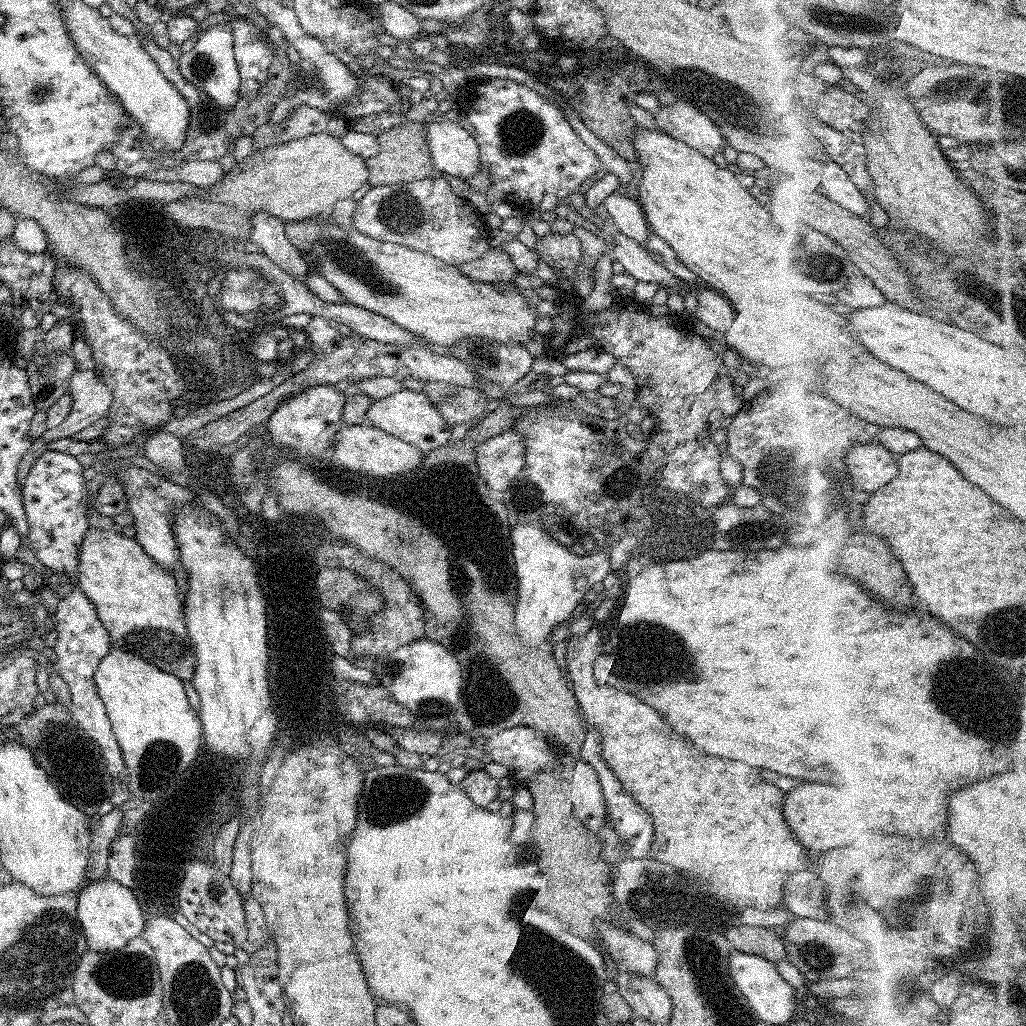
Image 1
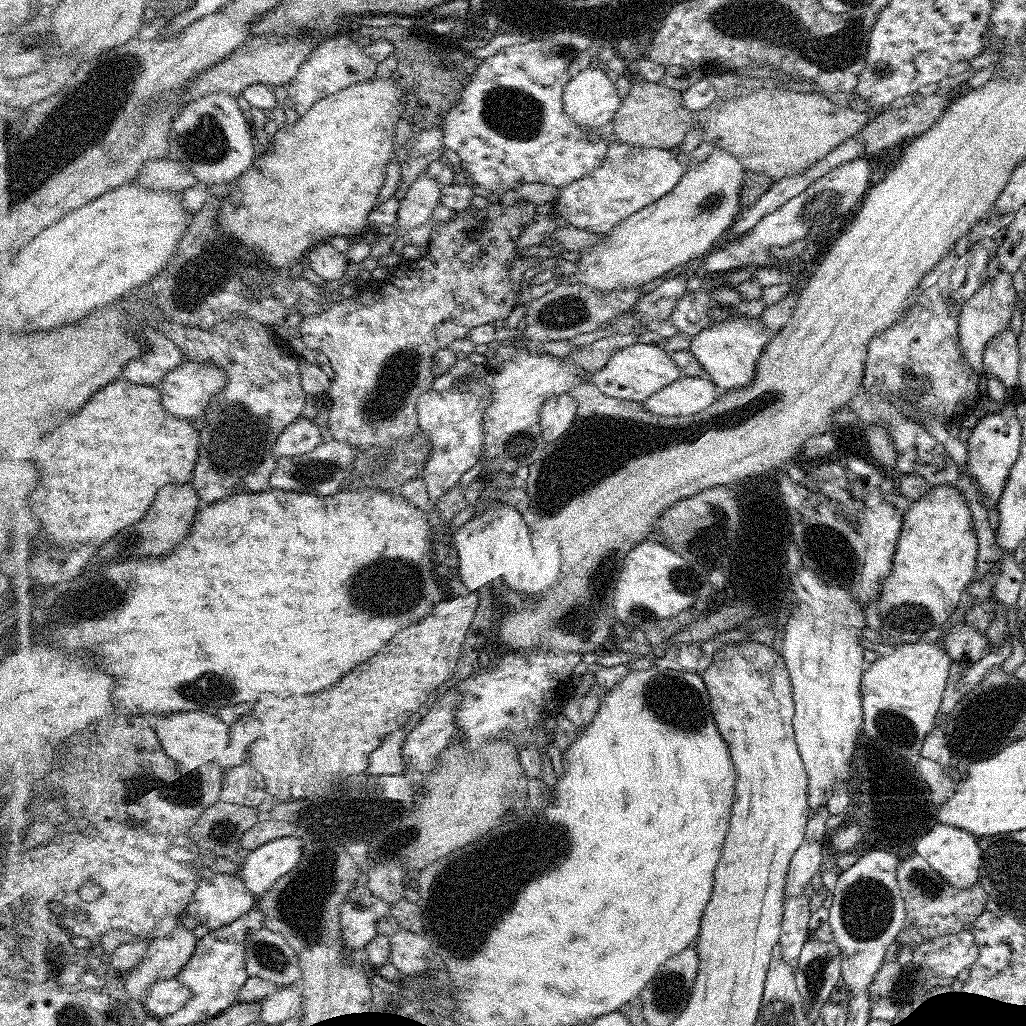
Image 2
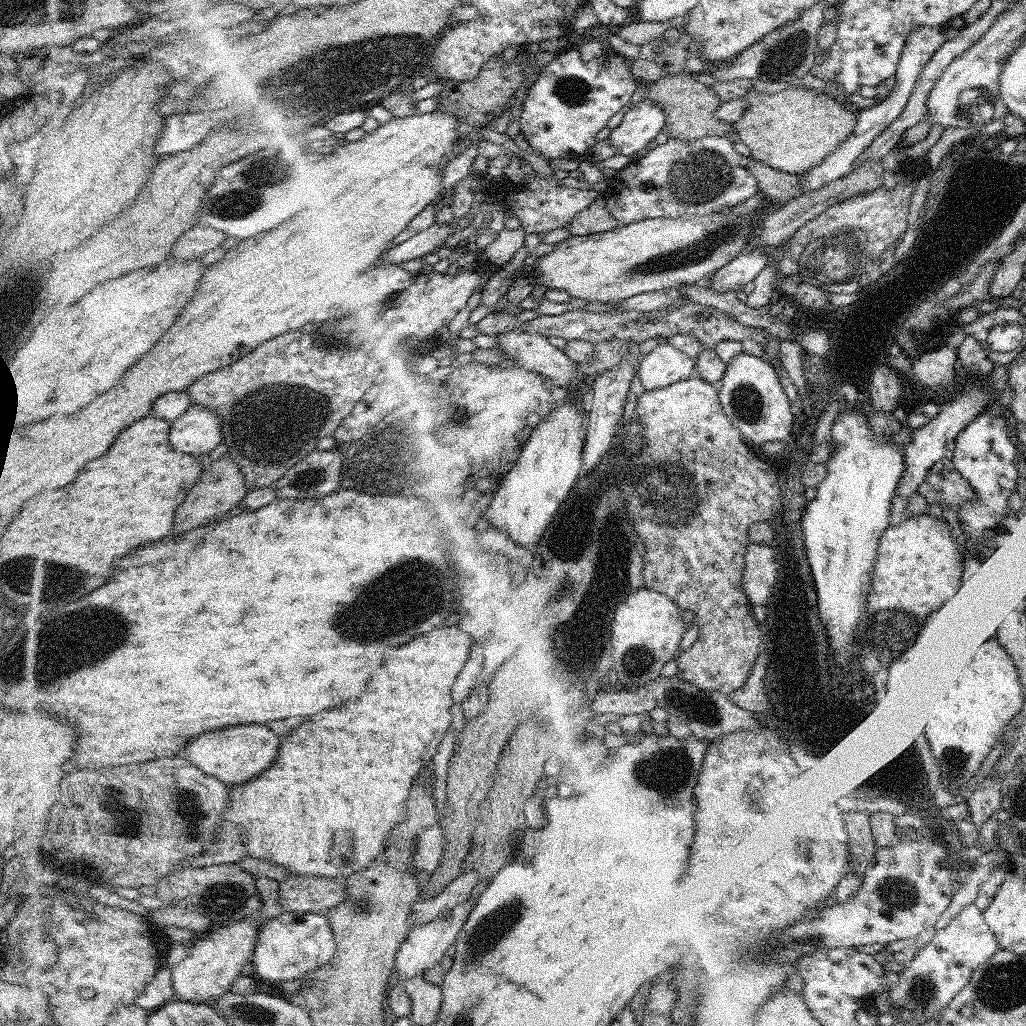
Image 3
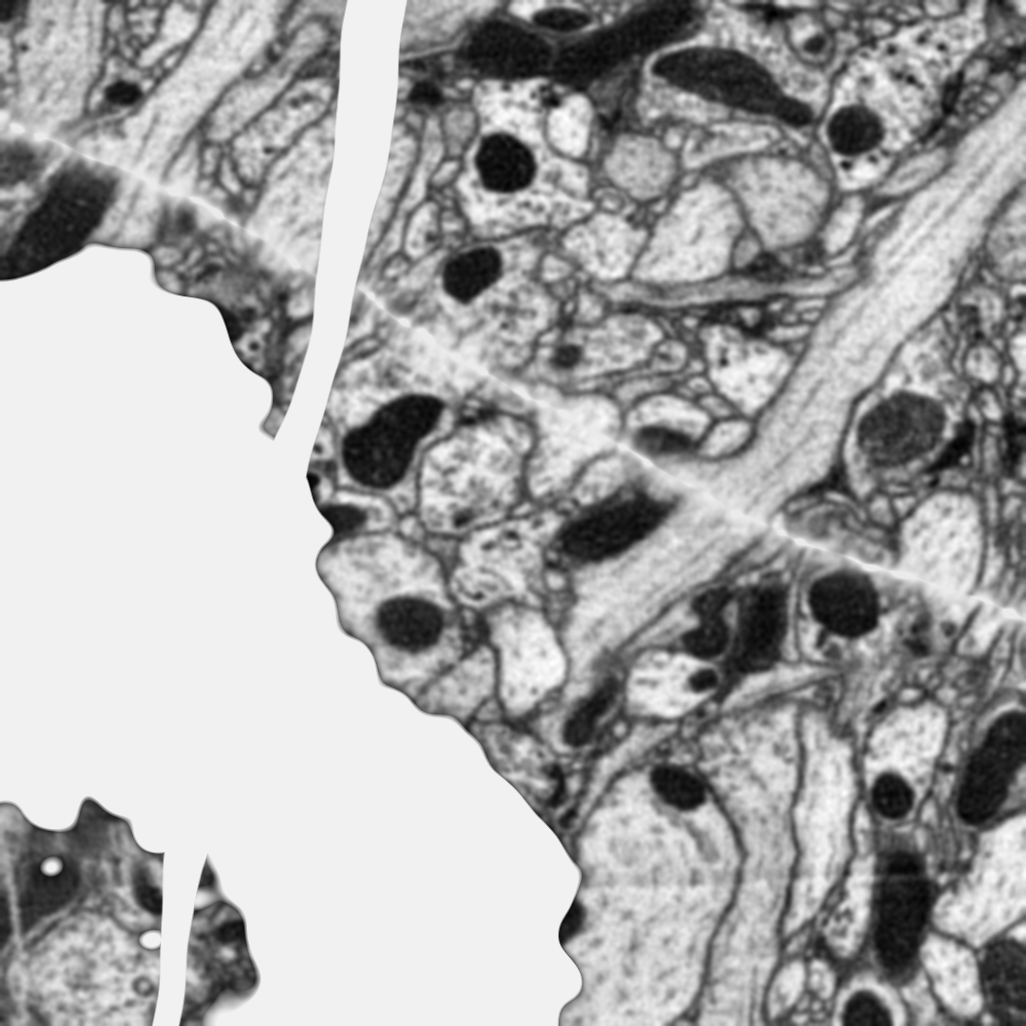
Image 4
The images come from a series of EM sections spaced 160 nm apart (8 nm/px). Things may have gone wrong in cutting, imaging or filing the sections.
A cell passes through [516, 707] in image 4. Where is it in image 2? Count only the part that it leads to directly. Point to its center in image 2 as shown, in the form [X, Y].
[497, 552]

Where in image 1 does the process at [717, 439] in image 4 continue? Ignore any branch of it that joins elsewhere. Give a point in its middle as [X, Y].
[360, 448]

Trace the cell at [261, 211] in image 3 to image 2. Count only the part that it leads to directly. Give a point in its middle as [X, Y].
[215, 140]

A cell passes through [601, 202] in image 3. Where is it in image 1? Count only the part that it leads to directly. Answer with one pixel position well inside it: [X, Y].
[494, 268]

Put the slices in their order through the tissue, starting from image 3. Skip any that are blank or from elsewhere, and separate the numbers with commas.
3, 1, 2, 4

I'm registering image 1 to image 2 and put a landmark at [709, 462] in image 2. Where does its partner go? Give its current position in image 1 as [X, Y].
[355, 531]

